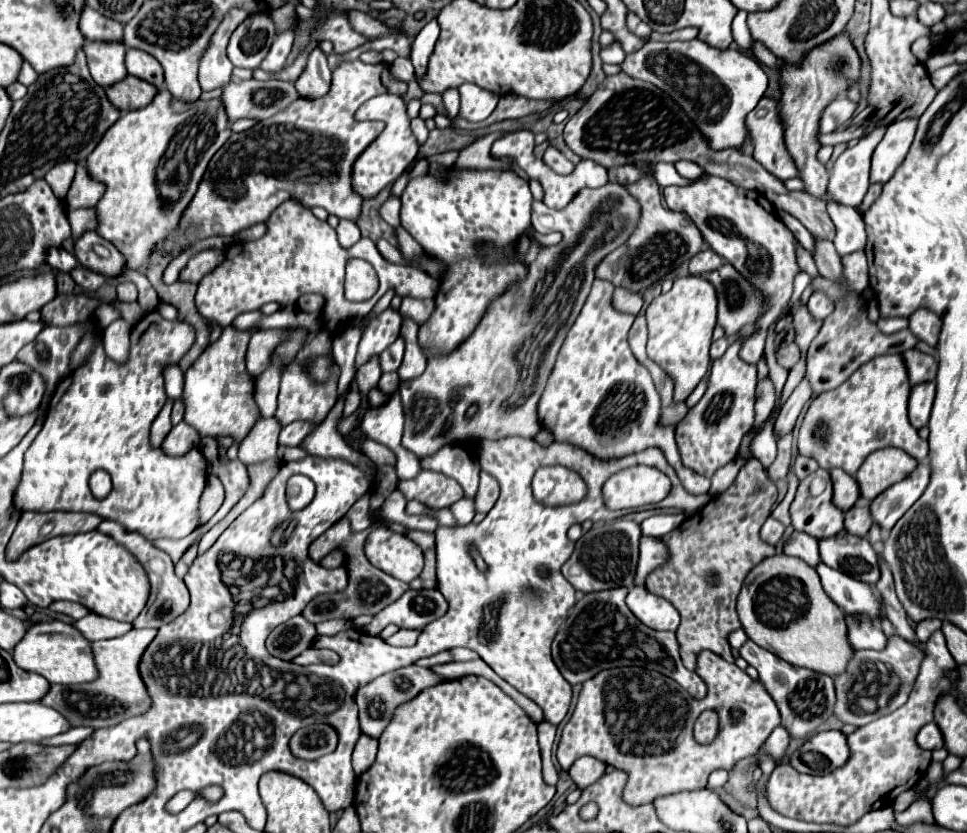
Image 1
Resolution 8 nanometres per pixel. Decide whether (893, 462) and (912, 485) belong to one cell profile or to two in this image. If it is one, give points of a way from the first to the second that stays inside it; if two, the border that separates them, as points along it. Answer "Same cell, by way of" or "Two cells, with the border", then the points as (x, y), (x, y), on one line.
Two cells, with the border (871, 501), (879, 496), (881, 492), (893, 486), (893, 484), (897, 484), (897, 482), (901, 482), (901, 480), (909, 476), (918, 466), (918, 463)

